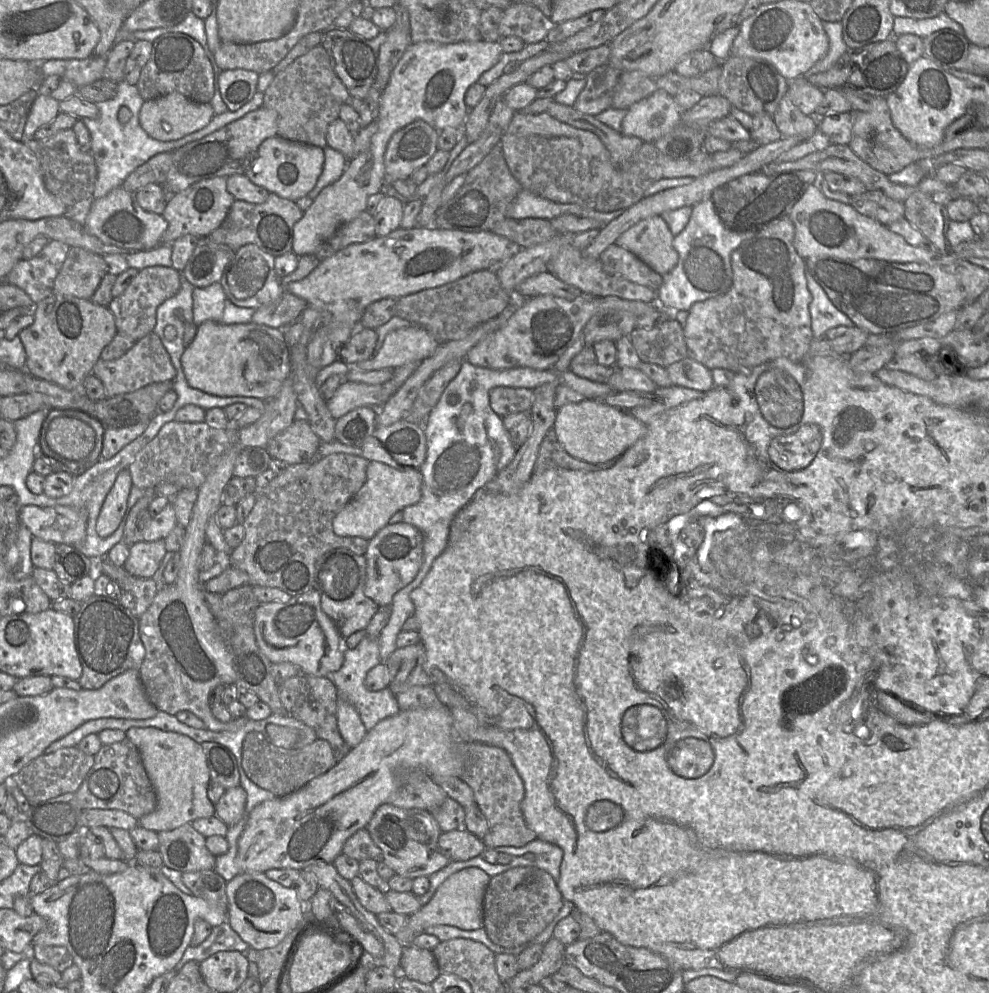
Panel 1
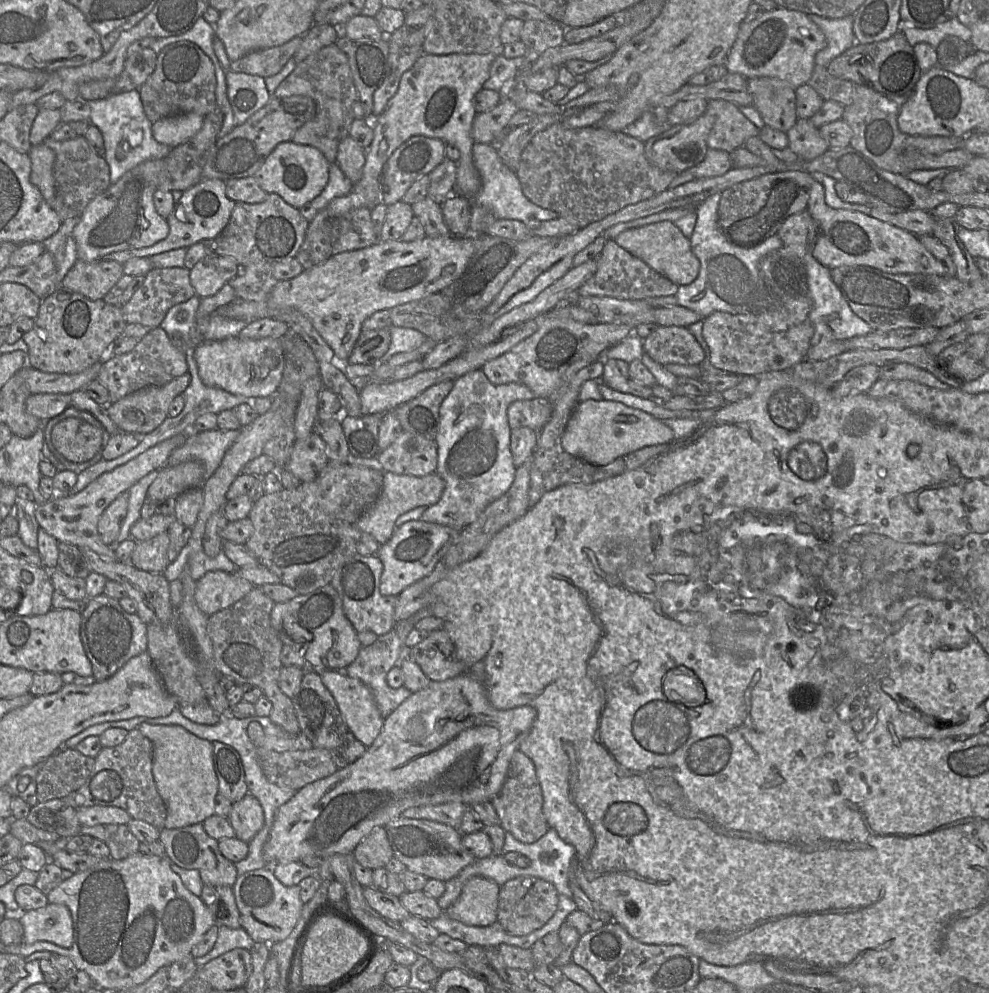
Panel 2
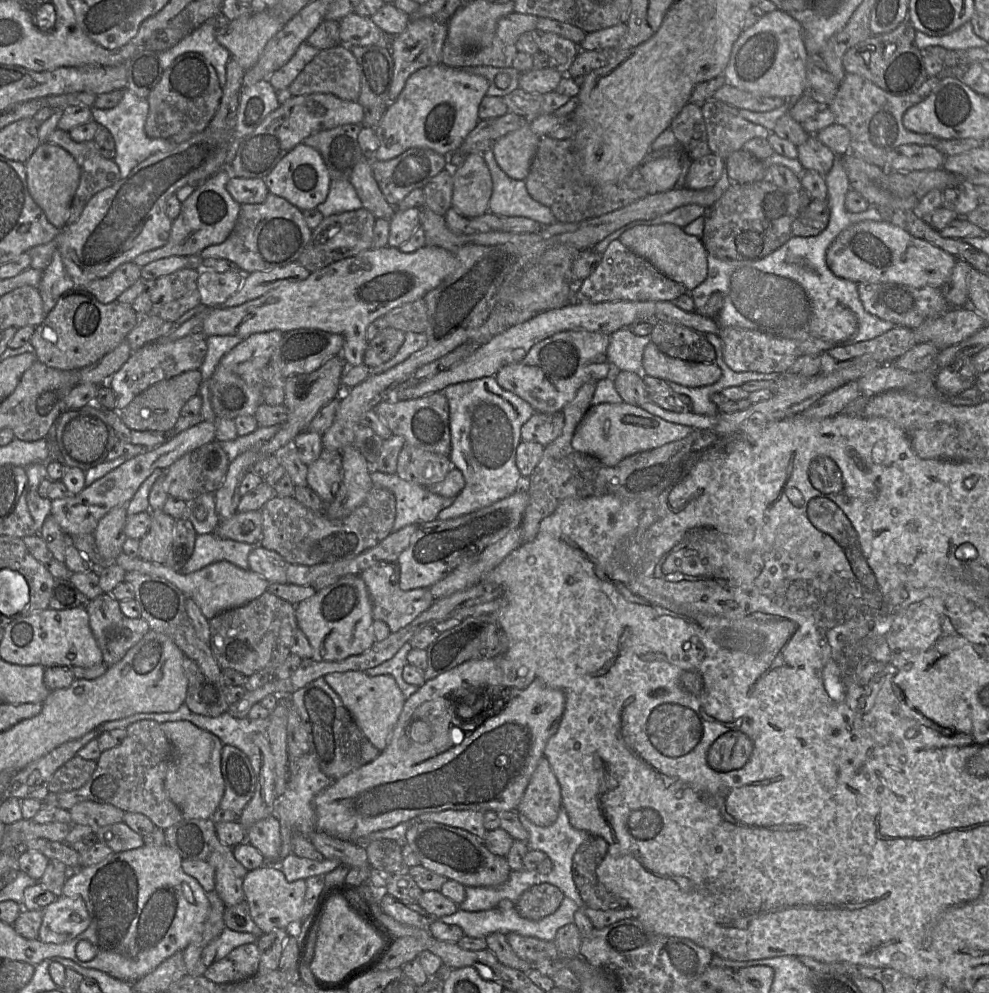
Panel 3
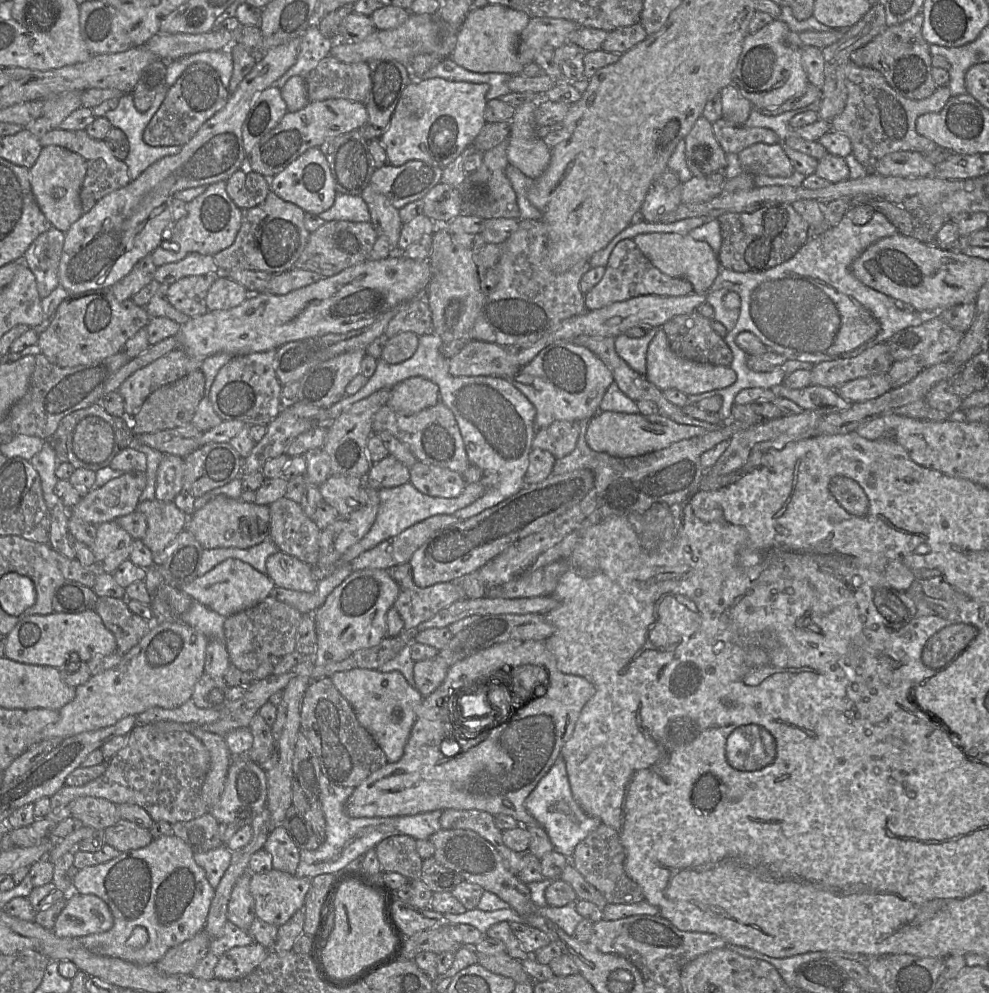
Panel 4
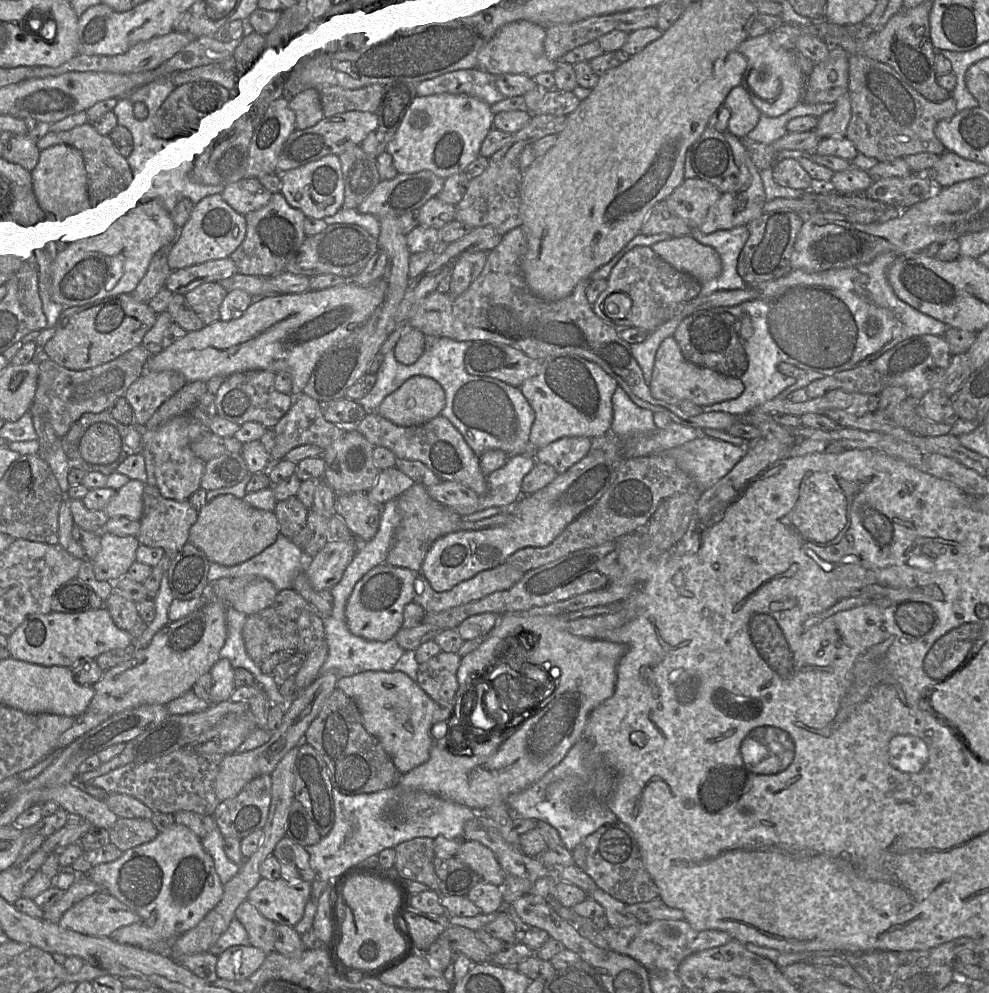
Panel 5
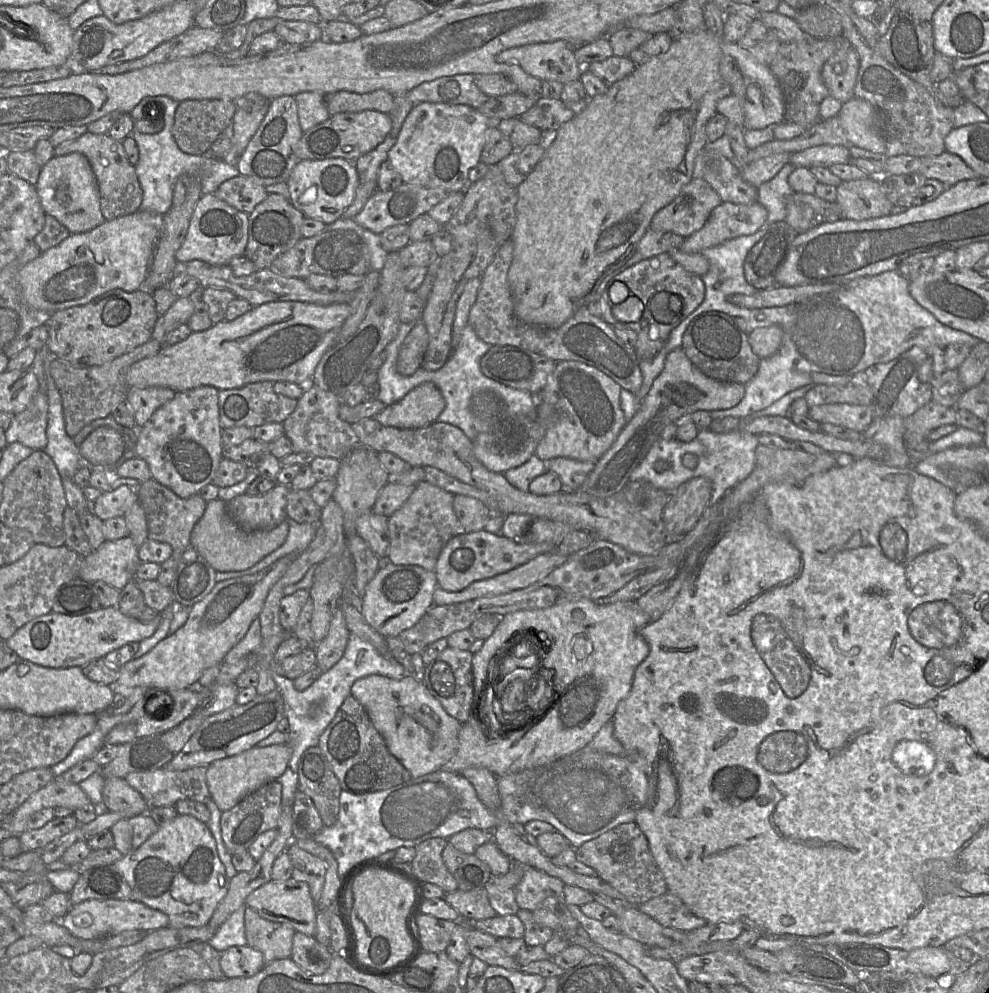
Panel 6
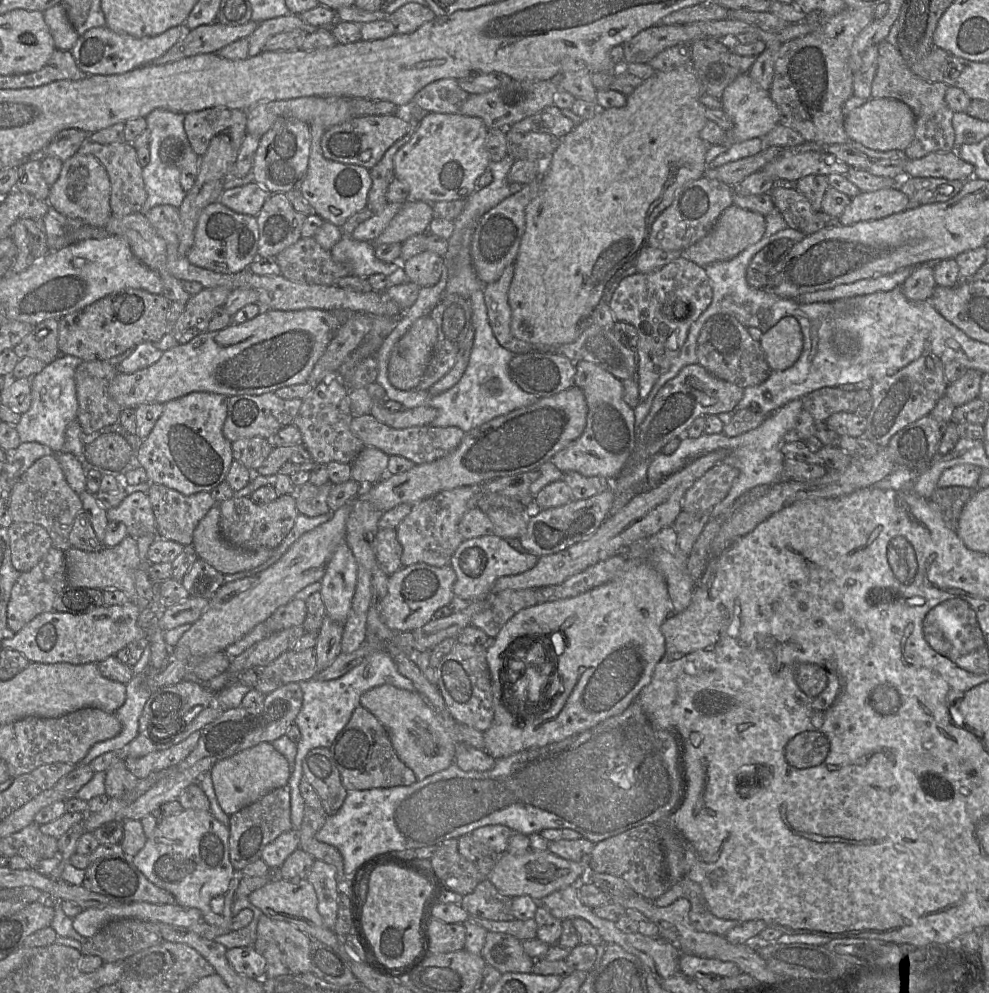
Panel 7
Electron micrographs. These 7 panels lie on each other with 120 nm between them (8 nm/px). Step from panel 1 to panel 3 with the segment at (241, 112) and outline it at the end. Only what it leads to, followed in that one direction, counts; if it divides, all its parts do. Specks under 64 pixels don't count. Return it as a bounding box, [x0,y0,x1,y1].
[90,90,177,179]

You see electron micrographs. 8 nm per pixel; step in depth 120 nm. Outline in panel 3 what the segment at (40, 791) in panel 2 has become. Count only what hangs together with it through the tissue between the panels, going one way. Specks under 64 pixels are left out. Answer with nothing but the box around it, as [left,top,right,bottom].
[48,756,97,793]

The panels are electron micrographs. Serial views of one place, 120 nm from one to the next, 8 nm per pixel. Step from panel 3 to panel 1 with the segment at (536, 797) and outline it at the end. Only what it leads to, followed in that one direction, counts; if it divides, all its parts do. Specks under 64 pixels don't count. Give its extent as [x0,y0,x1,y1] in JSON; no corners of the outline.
[460,742,537,846]

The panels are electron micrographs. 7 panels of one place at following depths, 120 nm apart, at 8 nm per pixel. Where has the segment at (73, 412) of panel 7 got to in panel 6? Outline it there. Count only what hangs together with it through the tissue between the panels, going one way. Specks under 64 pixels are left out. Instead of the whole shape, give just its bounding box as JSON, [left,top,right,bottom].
[5,391,48,450]

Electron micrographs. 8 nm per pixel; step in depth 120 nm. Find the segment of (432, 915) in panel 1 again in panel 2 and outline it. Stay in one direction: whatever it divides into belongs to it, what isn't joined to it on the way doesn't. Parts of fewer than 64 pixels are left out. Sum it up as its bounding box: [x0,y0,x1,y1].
[444,876,500,926]

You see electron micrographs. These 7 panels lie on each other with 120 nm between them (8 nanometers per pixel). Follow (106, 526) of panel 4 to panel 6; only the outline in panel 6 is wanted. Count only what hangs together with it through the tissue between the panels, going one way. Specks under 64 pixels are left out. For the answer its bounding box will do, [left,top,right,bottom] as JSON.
[78,536,141,591]

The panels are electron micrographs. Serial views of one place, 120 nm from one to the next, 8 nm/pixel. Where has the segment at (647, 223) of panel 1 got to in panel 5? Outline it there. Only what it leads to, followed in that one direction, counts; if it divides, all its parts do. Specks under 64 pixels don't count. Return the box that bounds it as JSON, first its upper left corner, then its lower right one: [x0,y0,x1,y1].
[651,233,722,284]

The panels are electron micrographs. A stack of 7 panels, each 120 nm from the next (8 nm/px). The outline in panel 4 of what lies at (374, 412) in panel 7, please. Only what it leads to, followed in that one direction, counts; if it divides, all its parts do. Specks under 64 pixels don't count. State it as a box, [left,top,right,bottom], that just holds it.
[386,377,440,416]

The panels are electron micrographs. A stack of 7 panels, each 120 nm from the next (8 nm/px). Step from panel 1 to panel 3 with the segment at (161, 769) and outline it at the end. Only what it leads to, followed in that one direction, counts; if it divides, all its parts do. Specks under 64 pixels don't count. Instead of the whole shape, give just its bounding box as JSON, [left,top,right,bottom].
[160,721,224,819]

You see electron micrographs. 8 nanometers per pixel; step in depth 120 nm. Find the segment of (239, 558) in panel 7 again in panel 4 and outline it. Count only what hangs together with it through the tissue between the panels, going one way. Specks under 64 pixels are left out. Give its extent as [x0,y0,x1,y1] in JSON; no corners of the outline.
[187,495,270,549]

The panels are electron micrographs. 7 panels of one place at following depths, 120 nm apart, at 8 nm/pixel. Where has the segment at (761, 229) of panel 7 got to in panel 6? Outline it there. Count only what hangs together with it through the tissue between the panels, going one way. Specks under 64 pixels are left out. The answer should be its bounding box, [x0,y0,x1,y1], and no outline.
[680,201,768,253]

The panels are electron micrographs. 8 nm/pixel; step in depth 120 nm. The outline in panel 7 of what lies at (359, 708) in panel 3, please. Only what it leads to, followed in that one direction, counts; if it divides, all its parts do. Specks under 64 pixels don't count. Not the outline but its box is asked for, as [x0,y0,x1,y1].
[360,684,484,781]

